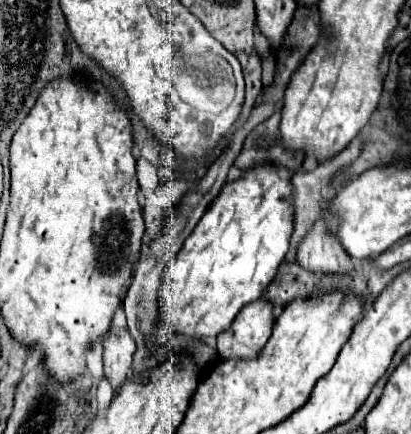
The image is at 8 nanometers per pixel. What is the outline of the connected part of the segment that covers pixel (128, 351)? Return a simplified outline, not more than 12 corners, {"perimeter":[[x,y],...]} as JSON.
{"perimeter":[[127,329],[105,335],[105,377],[119,389],[131,373],[135,341]]}

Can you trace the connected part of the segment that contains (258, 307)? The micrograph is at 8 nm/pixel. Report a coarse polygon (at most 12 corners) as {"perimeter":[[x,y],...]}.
{"perimeter":[[259,297],[217,335],[221,359],[253,359],[271,337]]}

